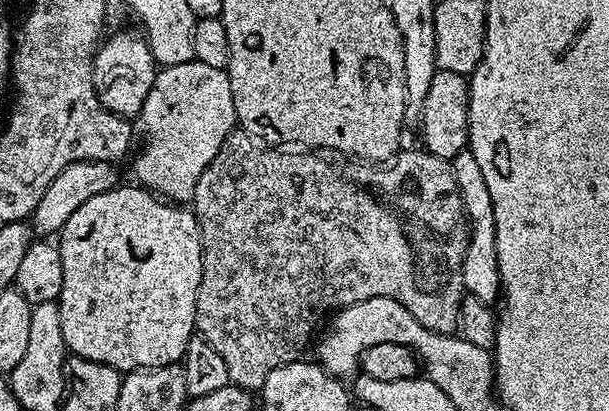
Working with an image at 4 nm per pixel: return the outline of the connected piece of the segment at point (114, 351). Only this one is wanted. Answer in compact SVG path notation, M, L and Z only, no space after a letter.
M120 184L114 190L101 192L101 196L93 196L65 220L63 229L57 235L57 245L61 252L61 292L57 299L61 316L61 336L65 336L65 344L77 356L85 360L93 360L97 364L105 364L120 372L132 370L157 370L160 366L173 366L182 363L183 354L187 350L189 340L196 333L195 305L197 304L197 288L202 280L202 242L199 235L199 224L195 212L179 204L172 204L138 185Z

